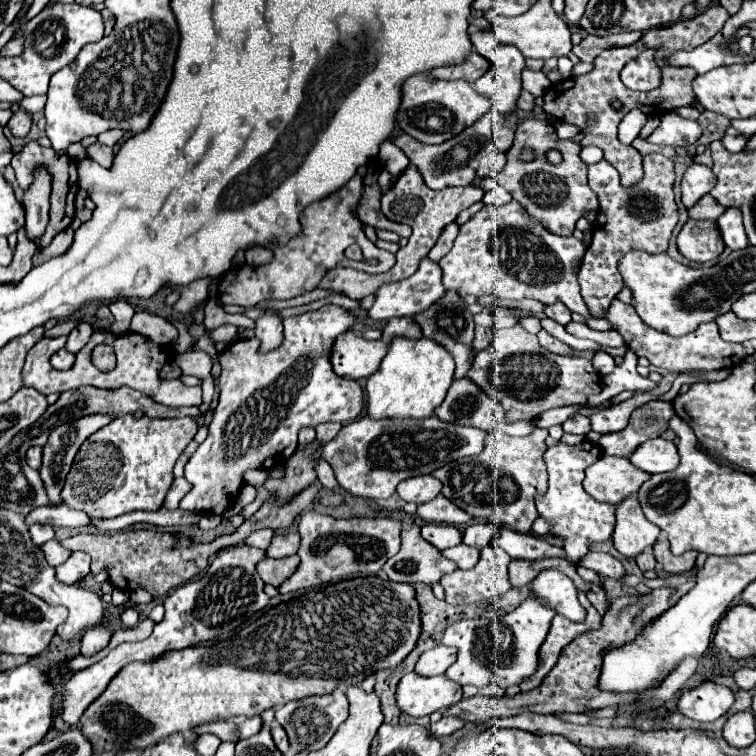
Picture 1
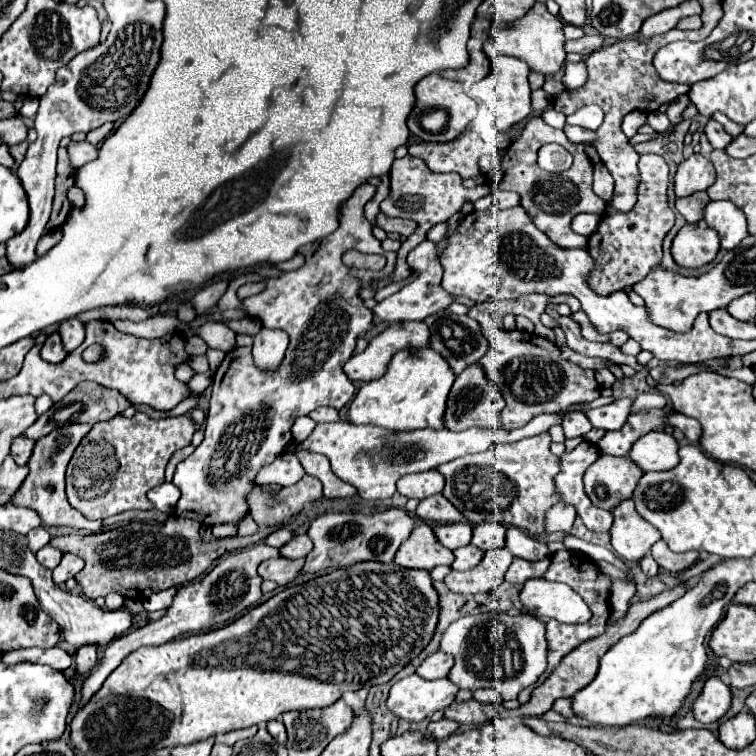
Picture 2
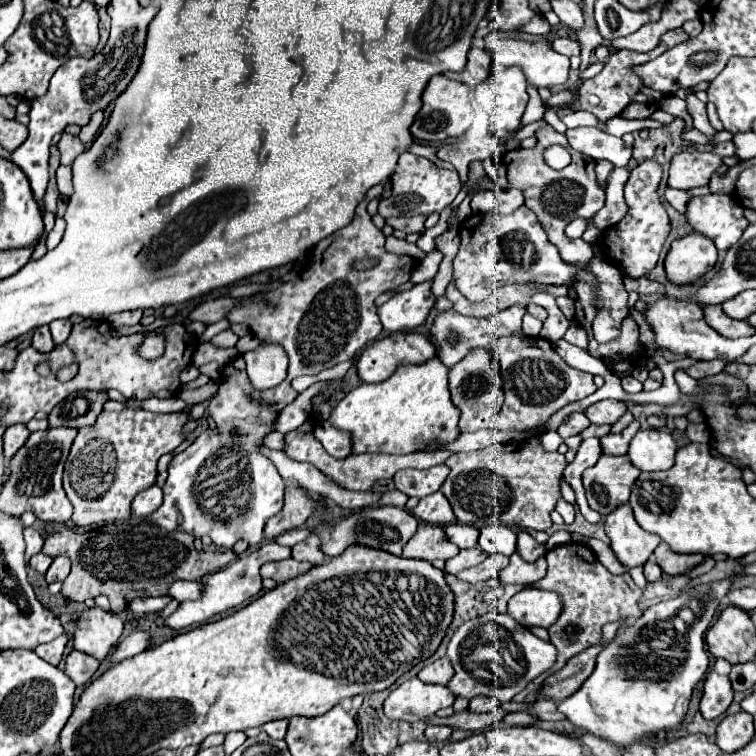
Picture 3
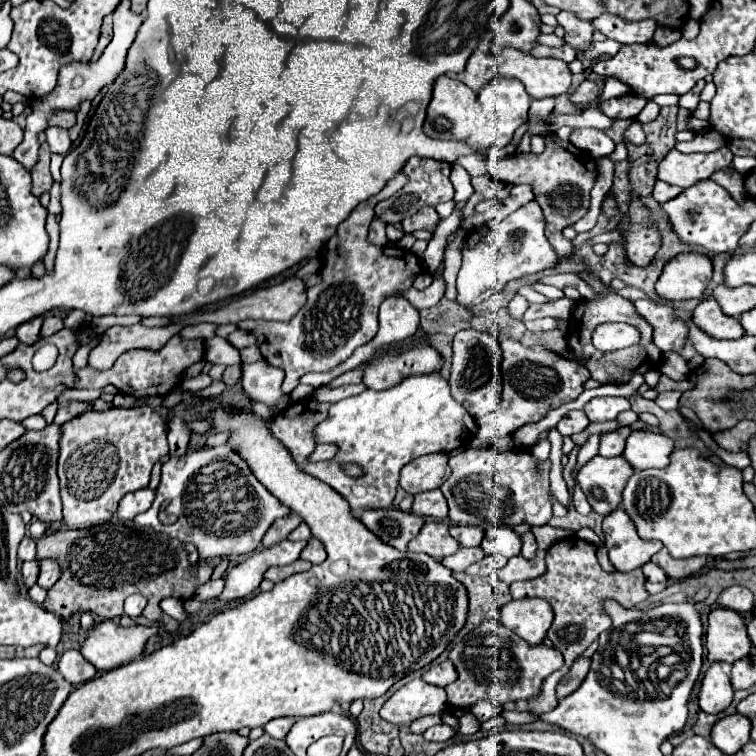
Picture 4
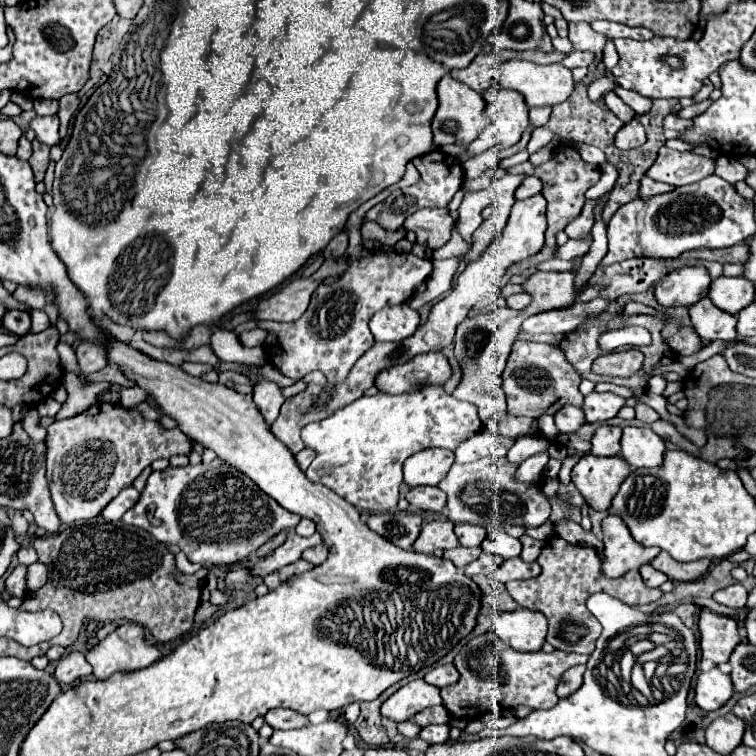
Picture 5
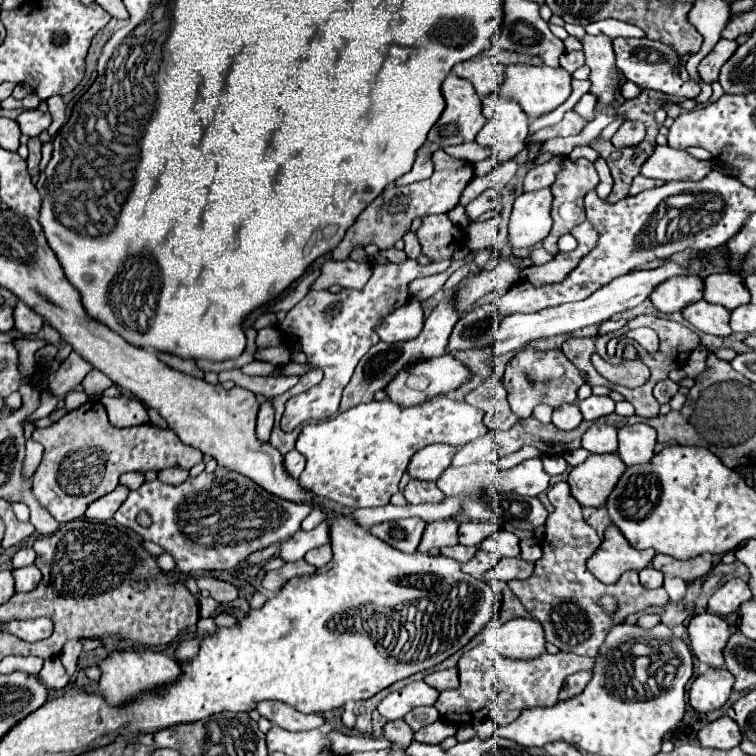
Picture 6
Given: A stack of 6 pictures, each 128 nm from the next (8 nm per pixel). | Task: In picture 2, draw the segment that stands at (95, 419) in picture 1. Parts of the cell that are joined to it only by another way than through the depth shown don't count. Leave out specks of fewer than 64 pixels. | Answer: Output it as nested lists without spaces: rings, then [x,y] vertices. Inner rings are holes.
[[[72,424],[72,426],[56,428],[48,436],[42,436],[40,440],[36,440],[32,456],[26,464],[28,466],[28,476],[22,482],[22,486],[14,492],[14,496],[8,500],[8,506],[26,506],[26,508],[36,510],[46,526],[70,526],[70,528],[100,530],[102,524],[100,522],[90,522],[78,510],[74,510],[70,506],[70,502],[66,500],[66,492],[64,492],[66,466],[72,458],[72,452],[80,444],[80,440],[90,432],[90,428],[92,428],[90,424]]]

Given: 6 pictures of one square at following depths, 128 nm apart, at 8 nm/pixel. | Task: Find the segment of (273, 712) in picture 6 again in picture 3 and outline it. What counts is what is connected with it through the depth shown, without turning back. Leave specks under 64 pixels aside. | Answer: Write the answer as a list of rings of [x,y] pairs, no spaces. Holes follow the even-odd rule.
[[[276,720],[276,722],[268,722],[268,724],[262,726],[262,730],[270,738],[284,738],[286,736],[286,728],[288,728],[288,720]]]

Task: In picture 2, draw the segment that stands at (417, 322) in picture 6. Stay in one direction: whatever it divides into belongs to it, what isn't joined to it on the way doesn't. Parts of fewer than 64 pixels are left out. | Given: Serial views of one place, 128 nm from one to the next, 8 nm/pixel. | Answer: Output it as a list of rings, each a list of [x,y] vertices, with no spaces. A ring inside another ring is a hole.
[[[424,240],[420,242],[410,254],[408,254],[408,262],[410,266],[420,272],[418,278],[404,286],[402,290],[398,290],[396,294],[384,298],[382,302],[378,302],[374,306],[374,314],[382,320],[382,322],[388,322],[388,324],[396,324],[396,322],[408,322],[408,320],[424,320],[428,318],[430,314],[436,314],[440,310],[446,310],[448,304],[452,302],[452,296],[448,292],[444,292],[444,288],[440,286],[440,280],[442,280],[442,266],[440,262],[436,260],[436,244],[432,240]],[[300,416],[300,418],[296,418],[296,422],[294,422],[294,426],[292,426],[292,436],[294,436],[294,440],[298,440],[298,442],[306,440],[306,438],[310,436],[310,432],[314,430],[314,426],[316,426],[316,422],[314,422],[310,416]]]

